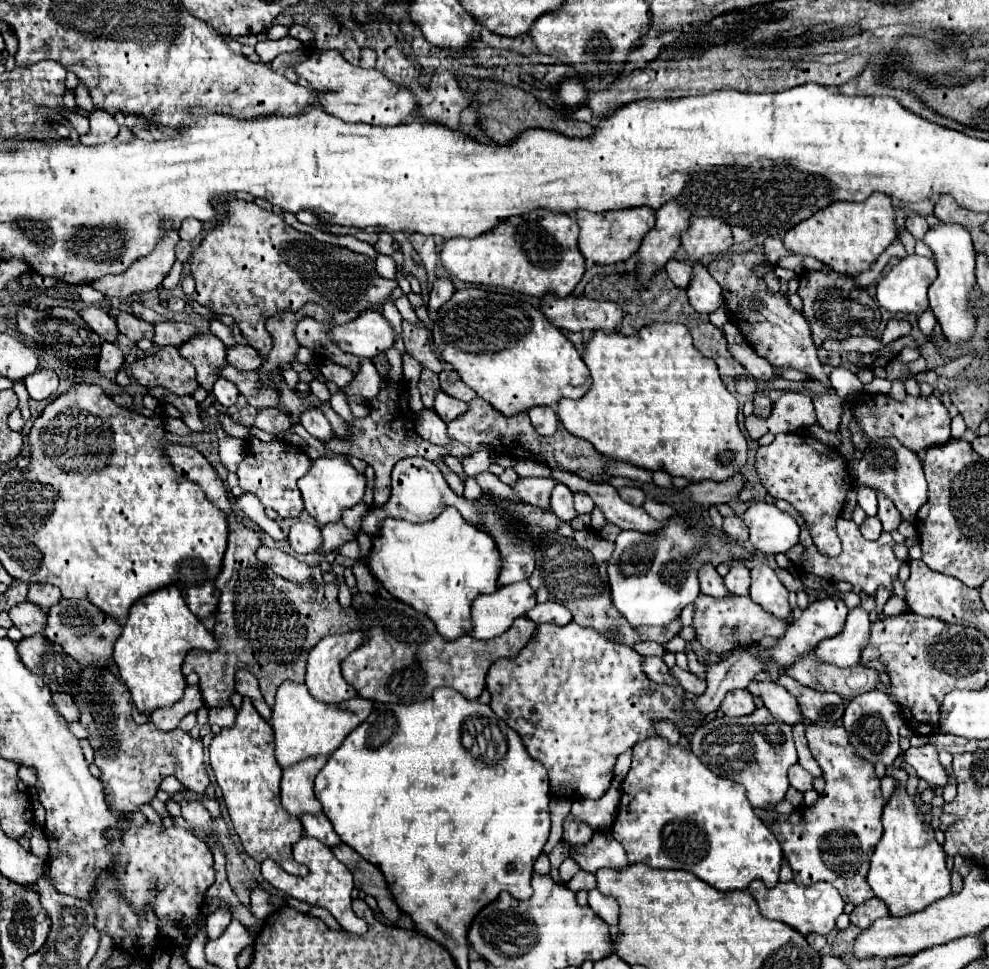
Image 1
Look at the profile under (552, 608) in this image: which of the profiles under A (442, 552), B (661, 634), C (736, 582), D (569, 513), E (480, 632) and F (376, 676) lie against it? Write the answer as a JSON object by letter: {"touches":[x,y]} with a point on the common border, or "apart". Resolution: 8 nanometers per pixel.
{"A":"apart","B":{"touches":[559,603]},"C":"apart","D":"apart","E":{"touches":[530,609]},"F":{"touches":[531,620]}}

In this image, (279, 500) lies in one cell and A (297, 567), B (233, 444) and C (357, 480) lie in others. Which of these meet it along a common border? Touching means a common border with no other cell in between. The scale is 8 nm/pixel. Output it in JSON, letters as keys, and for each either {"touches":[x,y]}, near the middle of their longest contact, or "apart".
{"A":"apart","B":{"touches":[243,457]},"C":{"touches":[298,486]}}

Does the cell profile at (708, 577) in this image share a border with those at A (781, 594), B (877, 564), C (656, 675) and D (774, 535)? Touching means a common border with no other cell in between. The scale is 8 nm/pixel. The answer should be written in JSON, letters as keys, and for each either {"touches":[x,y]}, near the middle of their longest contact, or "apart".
{"A":"apart","B":"apart","C":"apart","D":"apart"}

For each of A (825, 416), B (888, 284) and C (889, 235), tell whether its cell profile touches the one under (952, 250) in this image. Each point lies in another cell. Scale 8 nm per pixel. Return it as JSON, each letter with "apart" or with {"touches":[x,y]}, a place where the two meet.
{"A":"apart","B":{"touches":[931,283]},"C":"apart"}

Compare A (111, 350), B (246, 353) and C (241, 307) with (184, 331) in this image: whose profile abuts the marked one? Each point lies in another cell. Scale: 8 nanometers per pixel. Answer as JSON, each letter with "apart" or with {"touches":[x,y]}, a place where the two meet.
{"A":"apart","B":"apart","C":"apart"}

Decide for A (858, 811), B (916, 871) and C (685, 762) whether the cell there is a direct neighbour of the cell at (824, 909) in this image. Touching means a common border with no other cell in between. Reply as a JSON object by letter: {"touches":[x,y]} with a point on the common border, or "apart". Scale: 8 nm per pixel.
{"A":{"touches":[822,881]},"B":"apart","C":{"touches":[762,883]}}

